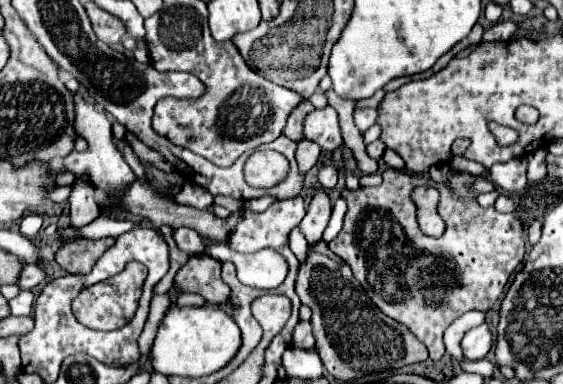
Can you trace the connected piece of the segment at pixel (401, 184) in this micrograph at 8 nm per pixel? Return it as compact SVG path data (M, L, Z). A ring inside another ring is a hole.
M387 169L387 171L383 173L383 183L381 183L379 187L361 187L361 189L357 189L357 191L349 191L349 189L345 189L345 191L341 193L341 195L347 199L347 207L349 207L349 209L347 209L347 215L345 215L345 225L343 225L341 233L339 233L339 235L337 235L337 237L335 237L335 239L329 243L329 249L331 249L335 255L339 255L339 257L341 257L345 263L349 263L349 265L351 265L355 279L361 283L361 287L365 289L365 293L369 293L371 301L373 301L373 303L375 303L375 305L377 305L377 307L379 307L379 309L381 309L381 311L383 311L387 317L391 317L391 319L395 319L395 321L403 323L403 325L405 325L405 327L407 327L407 329L409 329L409 331L411 331L411 333L413 333L413 335L415 335L415 337L417 337L421 343L425 343L425 345L427 345L427 349L429 349L429 357L431 357L433 361L439 361L439 359L443 357L443 353L445 353L445 347L443 347L443 331L445 331L445 329L447 329L447 327L449 327L449 325L451 325L451 323L453 323L453 321L459 317L459 315L463 315L465 311L471 311L471 309L489 311L489 309L495 305L495 301L501 297L501 293L503 293L503 289L505 289L505 285L507 285L507 281L509 281L511 273L513 273L513 271L515 271L515 267L517 267L517 265L523 261L523 255L525 255L525 239L523 239L523 227L521 227L521 221L519 221L515 215L503 215L503 213L499 213L499 211L495 211L495 209L491 209L491 207L489 207L489 209L483 209L483 207L481 207L481 205L475 201L475 195L471 195L471 193L469 193L469 183L471 183L471 181L475 181L475 179L477 179L477 177L473 177L473 175L469 175L469 173L465 173L465 175L449 175L449 185L451 185L451 187L447 189L447 185L443 185L443 183L435 183L435 181L433 181L433 179L429 179L427 175L411 175L411 173L405 173L405 171ZM419 185L429 185L429 187L435 187L435 189L439 191L439 205L437 205L437 207L439 207L439 215L443 217L443 221L445 221L445 225L447 225L445 233L443 233L439 239L435 239L435 237L429 237L429 235L423 235L423 233L421 233L421 229L419 229L419 225L417 225L417 205L415 205L415 201L411 199L411 193L413 193L413 189L415 189L415 187L419 187ZM451 189L457 193L457 197L453 197L453 195L451 195ZM393 281L395 281L395 287L397 287L397 291L399 291L399 299L395 299L393 295L391 295L391 299L387 299L387 283L389 283L389 285L393 285Z

